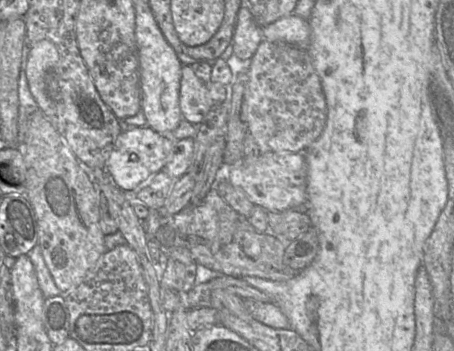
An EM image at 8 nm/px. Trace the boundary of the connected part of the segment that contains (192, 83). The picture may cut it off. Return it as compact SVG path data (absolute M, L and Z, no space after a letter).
M182 65L179 89L182 117L192 125L202 123L214 107L207 91L207 83L198 78L190 65Z

